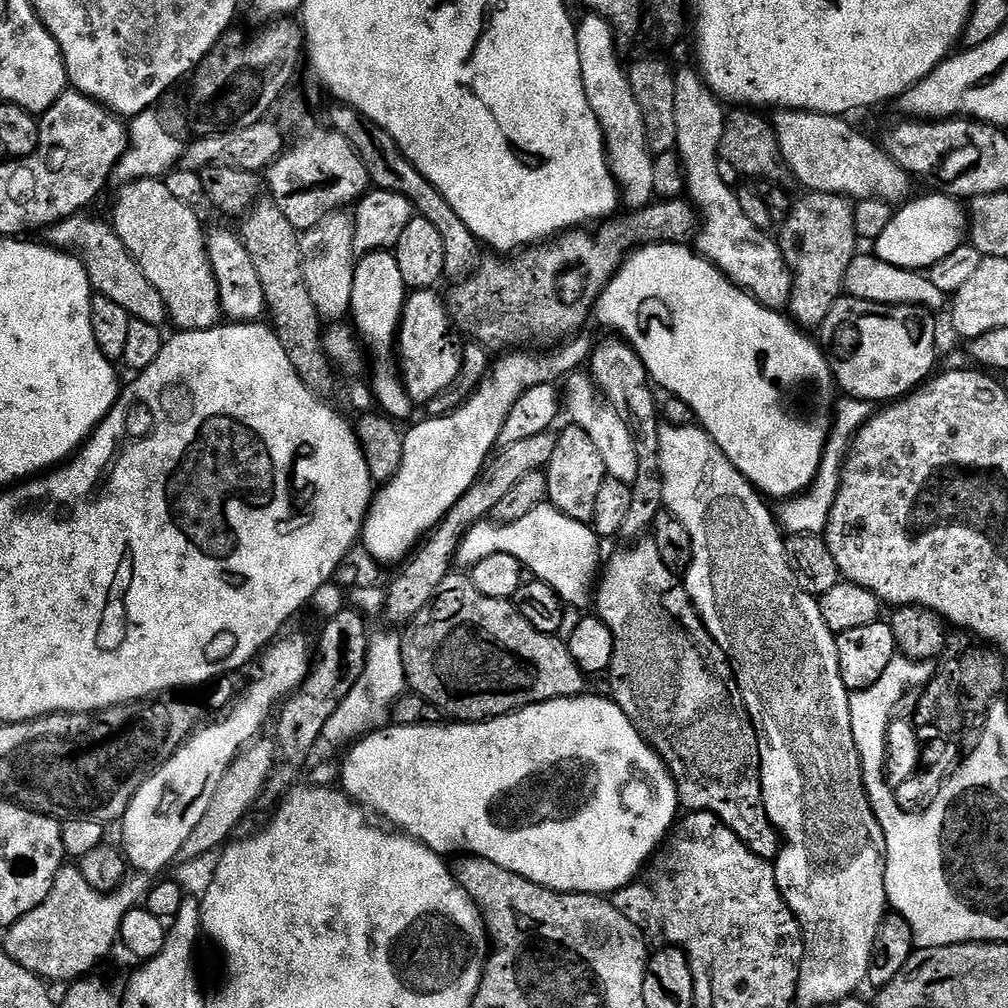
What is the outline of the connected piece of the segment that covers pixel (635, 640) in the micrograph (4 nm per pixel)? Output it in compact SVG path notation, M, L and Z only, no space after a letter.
M640 538L631 546L624 546L621 552L616 552L612 556L612 561L607 561L606 567L603 569L602 575L598 580L598 587L594 592L594 612L599 619L603 620L612 631L615 638L616 646L614 650L614 658L610 669L610 677L612 676L612 692L611 699L616 701L620 709L627 713L632 720L635 720L640 731L645 737L650 738L651 743L655 745L661 756L667 762L669 768L672 769L672 775L676 777L680 790L680 803L688 812L712 812L724 824L730 826L732 830L740 838L752 852L758 854L764 860L772 862L779 856L782 849L782 836L777 828L772 825L768 817L768 811L764 805L764 791L762 790L762 782L760 781L760 741L758 729L752 723L752 716L748 712L748 707L744 705L744 696L740 693L740 687L736 681L736 671L732 668L732 661L729 653L726 651L721 641L714 639L709 634L708 628L704 625L700 612L692 604L692 599L687 588L684 587L681 577L677 575L673 569L668 567L667 562L662 558L660 548L657 546L655 539Z

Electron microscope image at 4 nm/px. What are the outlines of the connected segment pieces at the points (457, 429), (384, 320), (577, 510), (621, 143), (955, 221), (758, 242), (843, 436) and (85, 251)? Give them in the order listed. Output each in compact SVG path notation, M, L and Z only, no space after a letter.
M577 334L551 349L552 356L535 356L532 350L512 350L500 361L491 365L487 376L479 381L480 389L469 395L466 406L461 406L445 416L427 417L410 430L407 429L403 442L403 462L398 474L392 476L373 497L368 516L364 520L361 532L362 544L365 544L371 556L380 562L398 562L407 559L411 552L444 520L447 514L462 496L475 484L484 471L494 449L497 447L499 432L511 412L511 408L523 396L523 392L539 384L557 383L559 376L567 377L577 371L580 364L589 359L590 343L584 334Z
M391 251L370 252L359 257L354 274L350 316L363 343L370 352L372 347L373 354L380 360L386 359L388 351L397 347L400 321L404 319L404 304L409 295L410 289L404 283L396 257Z
M568 426L564 433L561 431L556 439L554 458L550 458L546 471L548 473L548 500L550 503L570 518L585 522L591 521L594 514L594 502L598 502L598 489L601 488L602 482L609 474L604 465L602 454L596 443L590 438L590 434L575 426Z
M588 14L584 21L576 24L576 41L578 42L578 58L582 62L582 82L586 90L586 98L604 131L604 147L608 149L608 165L612 167L612 176L621 187L623 201L626 204L629 203L628 206L631 209L639 210L657 199L654 190L656 158L646 138L646 122L642 118L642 106L638 106L638 98L634 98L634 90L628 81L626 64L620 61L622 56L616 46L616 36L604 17Z
M939 195L920 196L917 200L912 198L897 207L894 218L890 218L890 226L886 226L886 230L874 242L874 255L879 260L888 260L890 266L927 270L942 262L946 254L954 254L954 250L958 250L966 240L966 208L957 197Z
M693 68L676 72L674 122L678 122L675 151L680 153L684 171L688 173L687 195L697 209L702 210L702 227L694 241L695 247L701 256L722 269L733 284L739 285L760 304L777 310L787 309L792 302L792 267L779 243L773 237L771 240L765 229L754 226L754 222L746 218L737 189L722 182L718 174L726 108L703 75Z
M844 398L837 403L834 409L832 437L828 440L820 469L814 478L812 487L808 489L806 494L791 497L779 505L778 523L785 533L793 536L819 536L827 529L830 512L834 510L836 495L840 490L842 457L849 451L853 439L860 432L860 427L867 422L868 417L873 415L873 412L873 405L867 400Z
M92 214L71 216L62 222L51 224L46 229L47 243L62 252L71 252L72 255L79 256L88 272L88 281L92 283L93 289L99 295L118 302L118 306L129 312L133 320L163 325L168 320L168 307L166 302L162 302L162 294L158 294L158 290L150 286L150 278L142 274L138 262L132 257L130 250L126 250L122 238L118 238L111 223L107 219L99 220L96 216L88 215Z

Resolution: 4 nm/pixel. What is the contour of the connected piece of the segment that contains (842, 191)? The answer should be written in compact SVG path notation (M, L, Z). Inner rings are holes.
M786 108L777 111L774 116L774 127L776 129L776 137L778 138L778 146L784 155L784 162L788 165L791 175L796 176L798 183L804 187L808 192L829 192L830 194L838 194L839 196L847 196L853 201L865 200L866 198L878 198L879 200L891 200L893 202L904 202L909 199L912 184L914 184L913 177L909 176L908 171L902 166L898 166L898 162L894 162L894 158L890 158L890 154L885 152L879 143L876 144L868 136L863 136L858 129L852 124L847 124L847 119L839 116L828 116L824 112L802 112L794 108Z

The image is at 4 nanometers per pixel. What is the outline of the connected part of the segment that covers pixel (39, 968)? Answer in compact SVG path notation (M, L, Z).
M65 866L56 876L54 886L48 897L40 903L30 914L26 914L3 933L4 951L10 959L18 962L26 970L30 970L35 976L39 976L45 982L52 980L64 980L63 982L75 982L87 977L93 971L92 968L99 960L104 960L112 952L112 947L120 940L120 927L131 908L137 907L141 902L147 901L150 891L149 877L144 874L132 874L115 892L103 893L94 890L90 882L80 873L79 867Z

